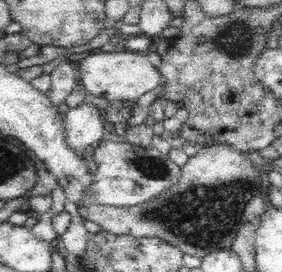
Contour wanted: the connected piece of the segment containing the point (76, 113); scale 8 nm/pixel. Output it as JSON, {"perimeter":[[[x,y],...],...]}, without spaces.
{"perimeter":[[[81,103],[64,115],[66,143],[73,150],[81,150],[103,138],[103,121],[93,104]]]}

